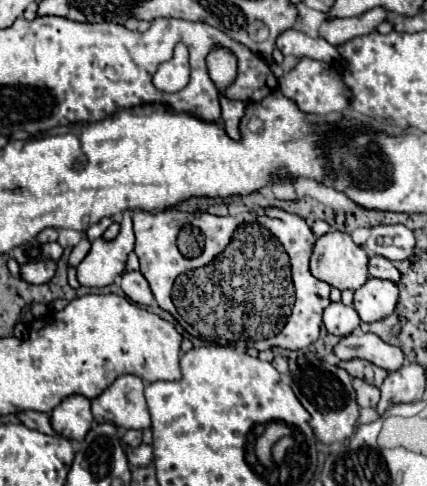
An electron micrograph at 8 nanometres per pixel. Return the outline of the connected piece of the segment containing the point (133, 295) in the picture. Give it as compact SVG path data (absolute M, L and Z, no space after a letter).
M126 272L126 274L122 274L120 288L136 304L150 306L154 302L154 296L150 292L150 286L148 286L146 278L140 272Z

